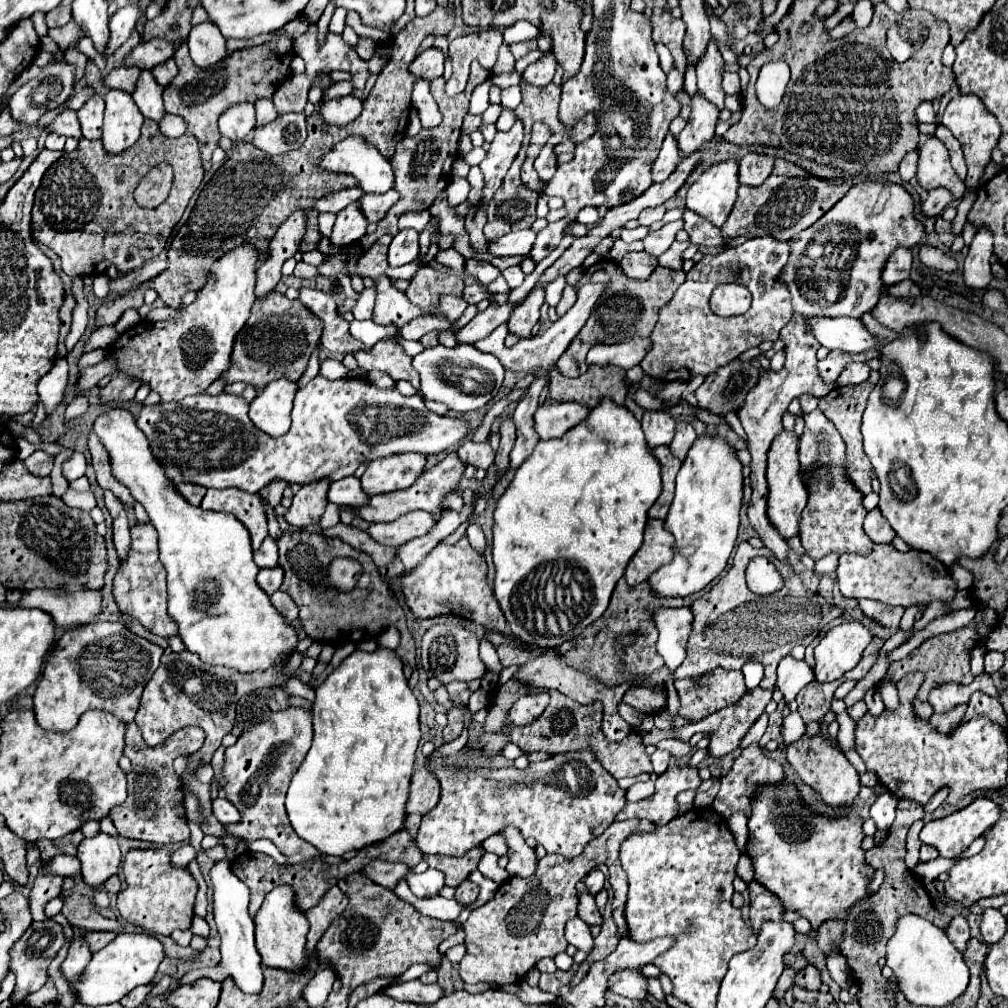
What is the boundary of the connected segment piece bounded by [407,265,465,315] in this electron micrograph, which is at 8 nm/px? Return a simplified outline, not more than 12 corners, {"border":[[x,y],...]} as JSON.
{"border":[[433,265],[411,279],[407,297],[429,315],[443,295],[463,297],[465,283]]}

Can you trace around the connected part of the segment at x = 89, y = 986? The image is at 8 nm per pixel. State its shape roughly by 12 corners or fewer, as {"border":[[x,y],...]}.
{"border":[[119,933],[73,983],[99,1007],[151,983],[165,959],[147,933]]}

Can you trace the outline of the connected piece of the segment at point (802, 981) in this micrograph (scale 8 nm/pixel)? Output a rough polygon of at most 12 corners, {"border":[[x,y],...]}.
{"border":[[807,965],[795,977],[795,985],[807,991],[819,991],[821,973]]}

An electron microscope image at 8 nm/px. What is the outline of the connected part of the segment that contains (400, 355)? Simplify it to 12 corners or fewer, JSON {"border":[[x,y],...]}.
{"border":[[379,341],[353,353],[359,369],[407,379],[419,389],[419,373],[399,343]]}

